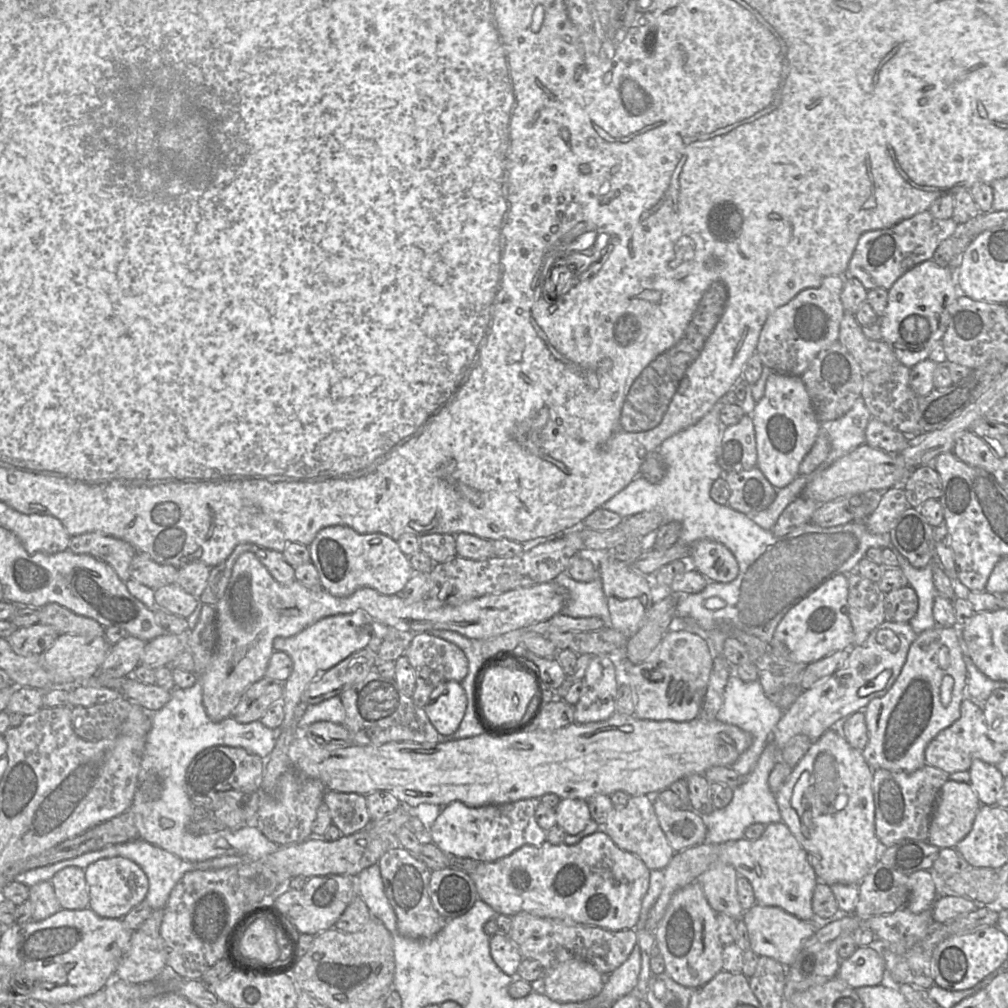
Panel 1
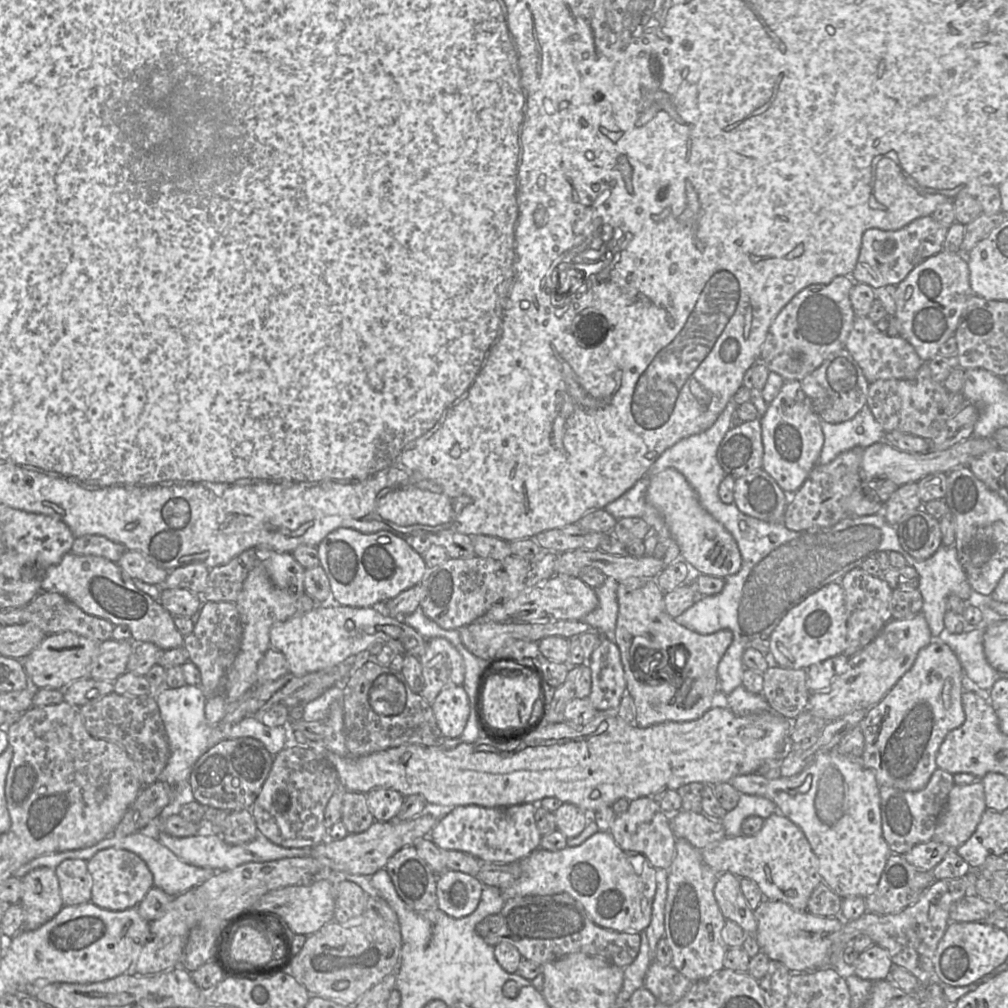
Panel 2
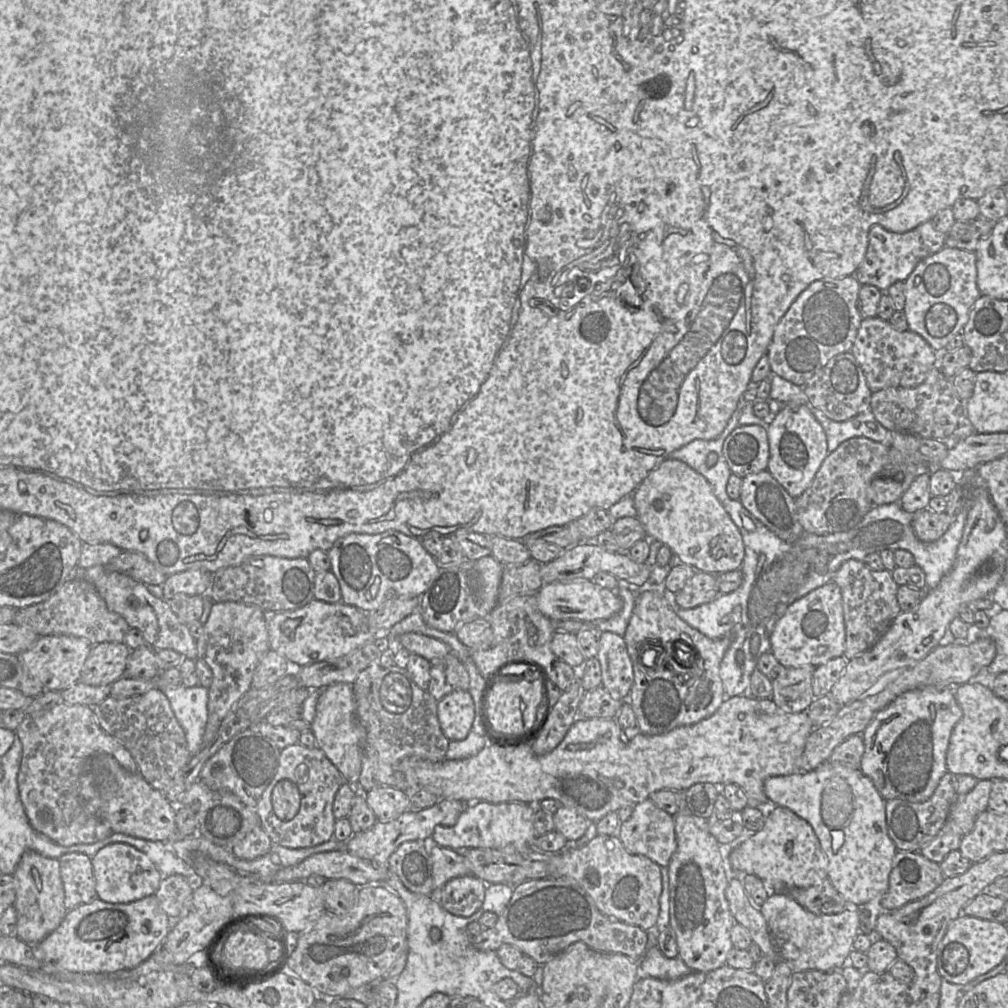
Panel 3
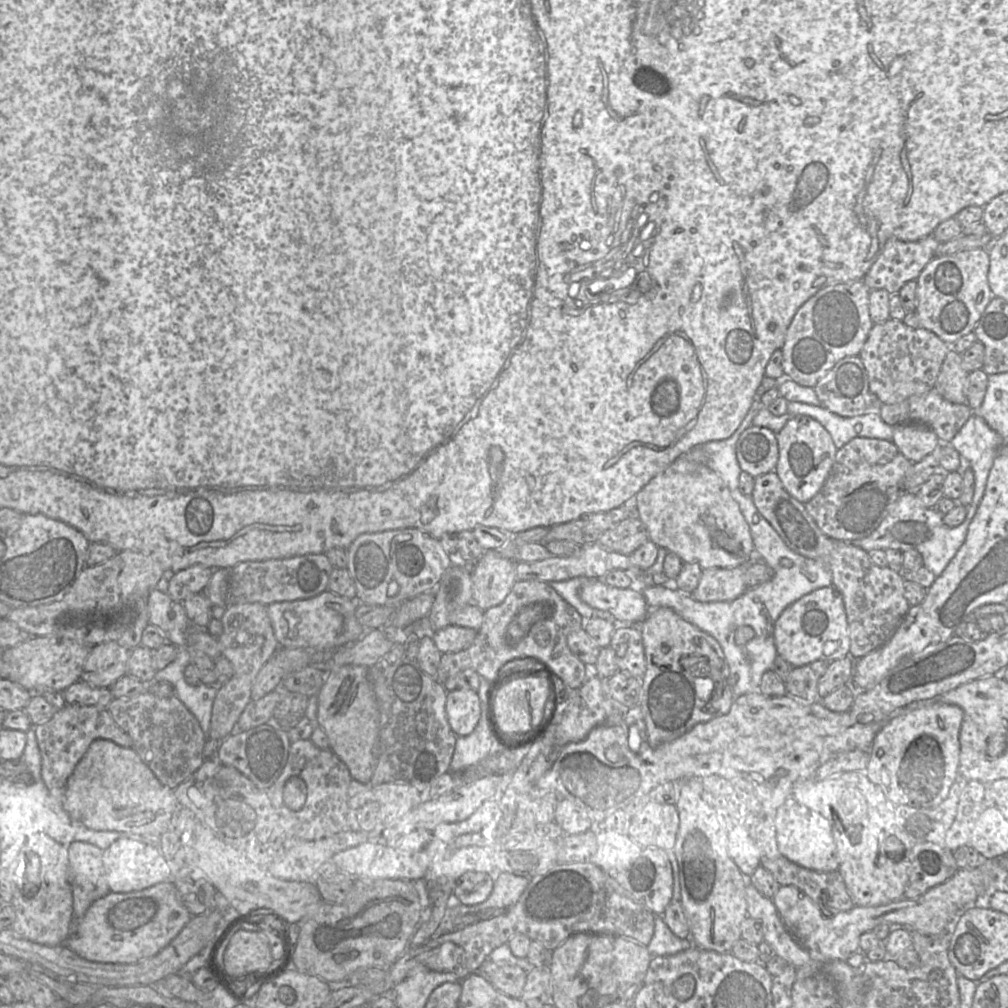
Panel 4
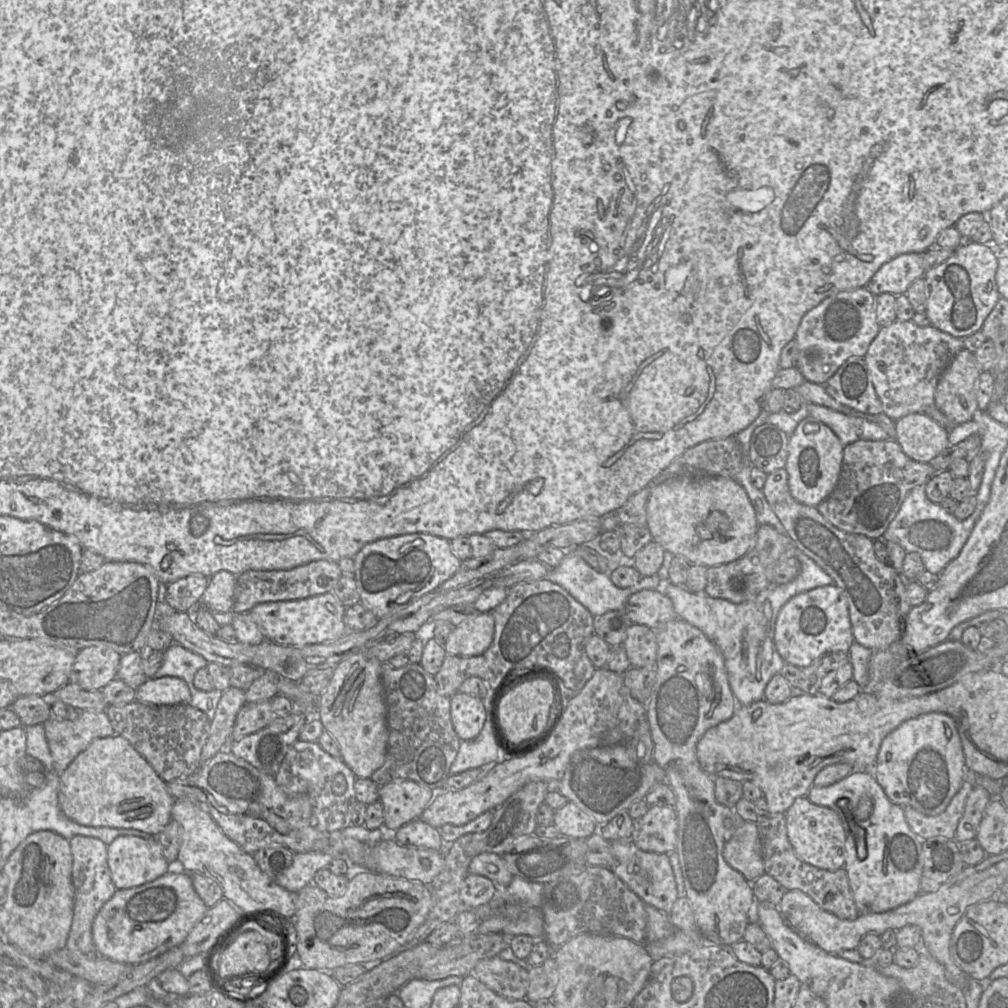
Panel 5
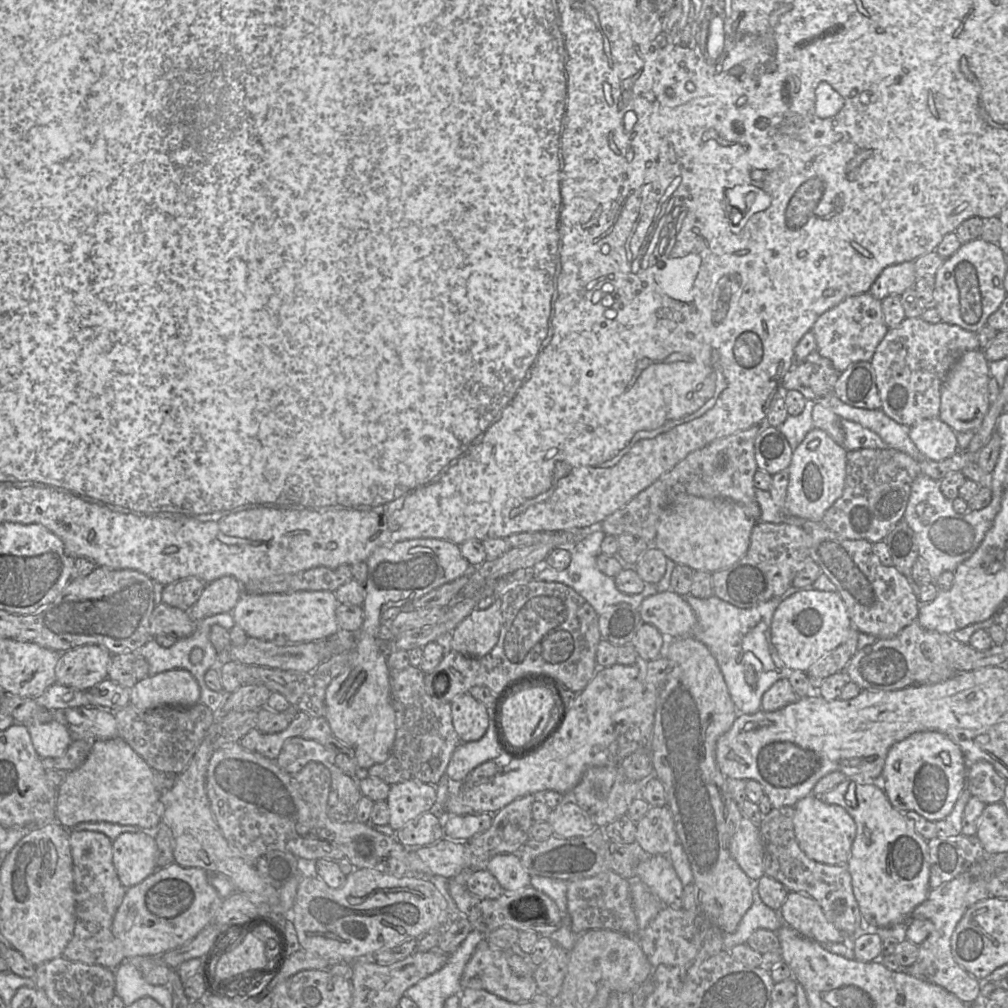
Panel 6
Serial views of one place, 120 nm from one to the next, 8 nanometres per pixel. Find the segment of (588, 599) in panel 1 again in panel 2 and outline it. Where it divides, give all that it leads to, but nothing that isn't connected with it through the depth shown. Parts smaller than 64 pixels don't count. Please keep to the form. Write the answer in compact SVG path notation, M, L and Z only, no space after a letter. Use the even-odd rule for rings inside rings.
M606 577L601 586L594 588L598 606L579 620L587 623L591 630L610 639L615 631L618 615L617 587L615 579Z

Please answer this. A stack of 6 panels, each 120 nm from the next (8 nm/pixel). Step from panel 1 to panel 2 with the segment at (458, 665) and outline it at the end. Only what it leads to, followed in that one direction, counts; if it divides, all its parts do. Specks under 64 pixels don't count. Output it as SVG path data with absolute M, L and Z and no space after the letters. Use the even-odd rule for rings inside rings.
M435 637L426 642L420 660L424 686L419 693L430 705L446 687L461 686L465 666L459 651L445 638Z

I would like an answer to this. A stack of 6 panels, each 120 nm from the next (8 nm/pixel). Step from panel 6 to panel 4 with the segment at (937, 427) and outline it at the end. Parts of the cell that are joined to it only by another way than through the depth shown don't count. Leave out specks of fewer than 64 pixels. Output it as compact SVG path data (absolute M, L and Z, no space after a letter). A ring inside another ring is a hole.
M905 423L893 427L894 444L911 462L921 461L943 444L937 434L928 426L919 423Z

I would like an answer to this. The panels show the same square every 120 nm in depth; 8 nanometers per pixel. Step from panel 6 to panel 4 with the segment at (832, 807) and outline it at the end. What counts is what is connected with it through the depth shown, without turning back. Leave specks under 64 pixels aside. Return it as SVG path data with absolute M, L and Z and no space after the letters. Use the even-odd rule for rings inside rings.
M790 796L778 808L774 823L779 851L788 861L816 872L828 873L838 870L837 846L828 819Z

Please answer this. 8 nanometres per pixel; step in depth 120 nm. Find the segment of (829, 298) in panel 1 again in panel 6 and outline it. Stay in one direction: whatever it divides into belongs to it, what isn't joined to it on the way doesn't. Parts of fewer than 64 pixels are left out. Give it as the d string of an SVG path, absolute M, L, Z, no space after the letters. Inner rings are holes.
M869 292L848 297L825 311L811 329L817 344L816 351L828 358L839 372L843 372L852 363L871 361L888 330L881 301Z

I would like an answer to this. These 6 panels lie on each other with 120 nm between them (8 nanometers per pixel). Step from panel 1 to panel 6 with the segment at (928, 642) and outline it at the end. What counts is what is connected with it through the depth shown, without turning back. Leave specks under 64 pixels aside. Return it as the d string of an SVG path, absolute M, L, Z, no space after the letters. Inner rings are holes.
M916 732L889 749L880 785L897 810L914 811L931 821L942 820L967 786L967 761L960 747L947 735Z

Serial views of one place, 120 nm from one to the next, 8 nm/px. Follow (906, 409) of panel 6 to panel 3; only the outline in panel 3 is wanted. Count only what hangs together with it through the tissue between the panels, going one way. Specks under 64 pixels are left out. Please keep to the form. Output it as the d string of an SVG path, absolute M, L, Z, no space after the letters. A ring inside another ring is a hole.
M873 317L862 320L851 353L860 364L873 393L887 387L912 388L920 385L930 370L938 366L941 352L935 351L919 334L898 331L889 321Z

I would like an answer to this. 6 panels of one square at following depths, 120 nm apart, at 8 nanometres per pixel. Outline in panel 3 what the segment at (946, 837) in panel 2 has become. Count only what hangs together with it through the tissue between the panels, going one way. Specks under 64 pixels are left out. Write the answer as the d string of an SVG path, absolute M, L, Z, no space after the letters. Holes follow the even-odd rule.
M979 780L971 791L956 797L948 820L958 827L961 836L968 834L973 829L977 817L988 810L991 787L991 780Z

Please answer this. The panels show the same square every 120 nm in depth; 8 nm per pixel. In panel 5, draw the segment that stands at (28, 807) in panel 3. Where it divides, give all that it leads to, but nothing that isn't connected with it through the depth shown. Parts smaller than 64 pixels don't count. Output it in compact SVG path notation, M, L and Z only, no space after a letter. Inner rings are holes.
M84 710L75 720L51 717L43 723L45 737L59 776L94 739L115 734L106 711Z

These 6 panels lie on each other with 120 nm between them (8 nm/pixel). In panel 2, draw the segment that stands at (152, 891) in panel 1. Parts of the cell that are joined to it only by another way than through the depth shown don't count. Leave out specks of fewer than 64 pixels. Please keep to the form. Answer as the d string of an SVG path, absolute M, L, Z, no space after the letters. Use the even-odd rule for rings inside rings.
M141 832L125 837L108 837L89 848L68 851L69 858L89 861L97 852L107 848L123 849L138 855L148 866L153 875L153 887L163 890L169 896L175 897L198 886L211 878L215 871L209 868L197 867L180 860L171 850L162 845L157 838L147 836Z

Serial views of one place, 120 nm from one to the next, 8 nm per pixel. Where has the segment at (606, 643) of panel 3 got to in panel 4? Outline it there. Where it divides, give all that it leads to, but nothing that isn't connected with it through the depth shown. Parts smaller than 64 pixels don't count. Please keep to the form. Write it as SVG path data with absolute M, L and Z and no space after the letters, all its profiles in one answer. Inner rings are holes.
M618 624L609 647L615 652L619 671L643 678L646 671L646 659L639 625Z

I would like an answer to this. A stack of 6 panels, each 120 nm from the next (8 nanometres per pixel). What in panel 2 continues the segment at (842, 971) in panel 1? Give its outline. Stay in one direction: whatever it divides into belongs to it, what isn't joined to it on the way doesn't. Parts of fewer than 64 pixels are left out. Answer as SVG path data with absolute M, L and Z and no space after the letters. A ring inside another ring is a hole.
M873 944L859 954L851 972L863 980L876 982L889 979L892 966L887 950Z

